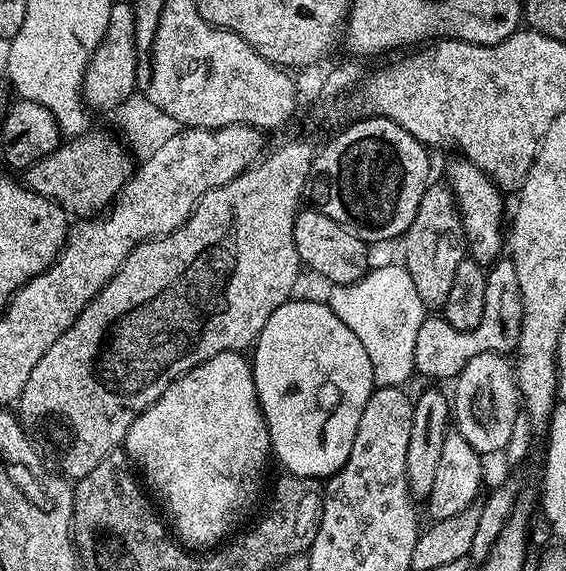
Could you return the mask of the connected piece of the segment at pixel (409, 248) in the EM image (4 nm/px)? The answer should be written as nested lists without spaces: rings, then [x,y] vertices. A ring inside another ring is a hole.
[[[448,185],[426,186],[423,200],[419,200],[419,212],[415,212],[415,220],[411,220],[403,235],[404,242],[403,264],[407,272],[411,272],[411,280],[415,284],[415,292],[419,292],[419,300],[423,300],[426,308],[444,307],[447,296],[451,293],[451,284],[455,281],[455,268],[459,268],[459,264],[467,256],[461,213],[457,210],[457,201]]]

